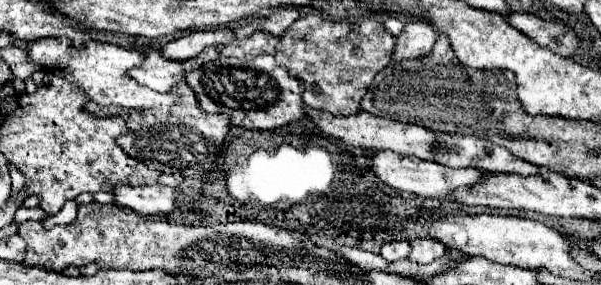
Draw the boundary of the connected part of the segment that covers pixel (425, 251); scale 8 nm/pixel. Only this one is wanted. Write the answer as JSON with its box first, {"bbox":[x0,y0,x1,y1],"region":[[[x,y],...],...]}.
{"bbox":[409,239,445,263],"region":[[[415,239],[411,241],[411,255],[409,259],[415,263],[431,263],[433,259],[439,259],[445,255],[445,245],[435,239]]]}

